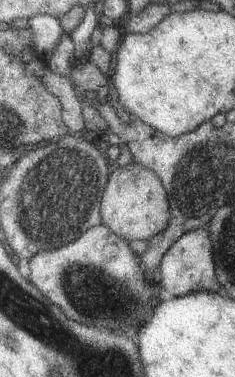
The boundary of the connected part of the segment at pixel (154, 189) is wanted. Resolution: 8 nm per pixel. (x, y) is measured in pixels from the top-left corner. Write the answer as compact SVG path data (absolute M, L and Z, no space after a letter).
M132 162L110 170L100 196L100 219L115 236L128 242L147 241L168 225L169 217L163 185L151 169Z

